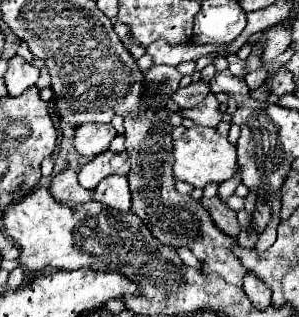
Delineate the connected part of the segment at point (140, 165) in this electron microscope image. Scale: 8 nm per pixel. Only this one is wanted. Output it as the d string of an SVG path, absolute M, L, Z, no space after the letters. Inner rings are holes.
M155 65L149 71L145 71L145 103L149 105L145 115L139 115L139 119L125 119L125 147L129 153L131 169L127 173L129 189L131 189L131 211L141 217L141 221L149 227L153 237L157 237L165 245L177 247L189 247L191 253L203 261L203 273L217 273L227 283L241 287L243 275L247 273L245 267L239 263L239 259L233 255L235 239L221 233L209 213L203 209L199 201L193 197L181 195L175 191L175 179L173 179L173 137L169 125L169 111L161 107L163 103L171 101L171 93L179 87L181 73L175 67L169 65Z

